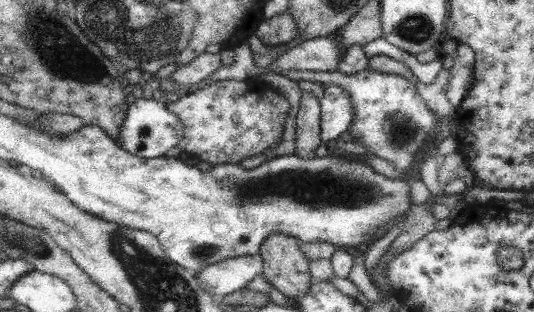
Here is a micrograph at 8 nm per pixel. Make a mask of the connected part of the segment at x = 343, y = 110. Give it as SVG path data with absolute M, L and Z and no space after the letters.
M336 84L323 86L320 104L319 138L320 144L333 143L337 138L344 137L351 126L351 99L347 91Z

